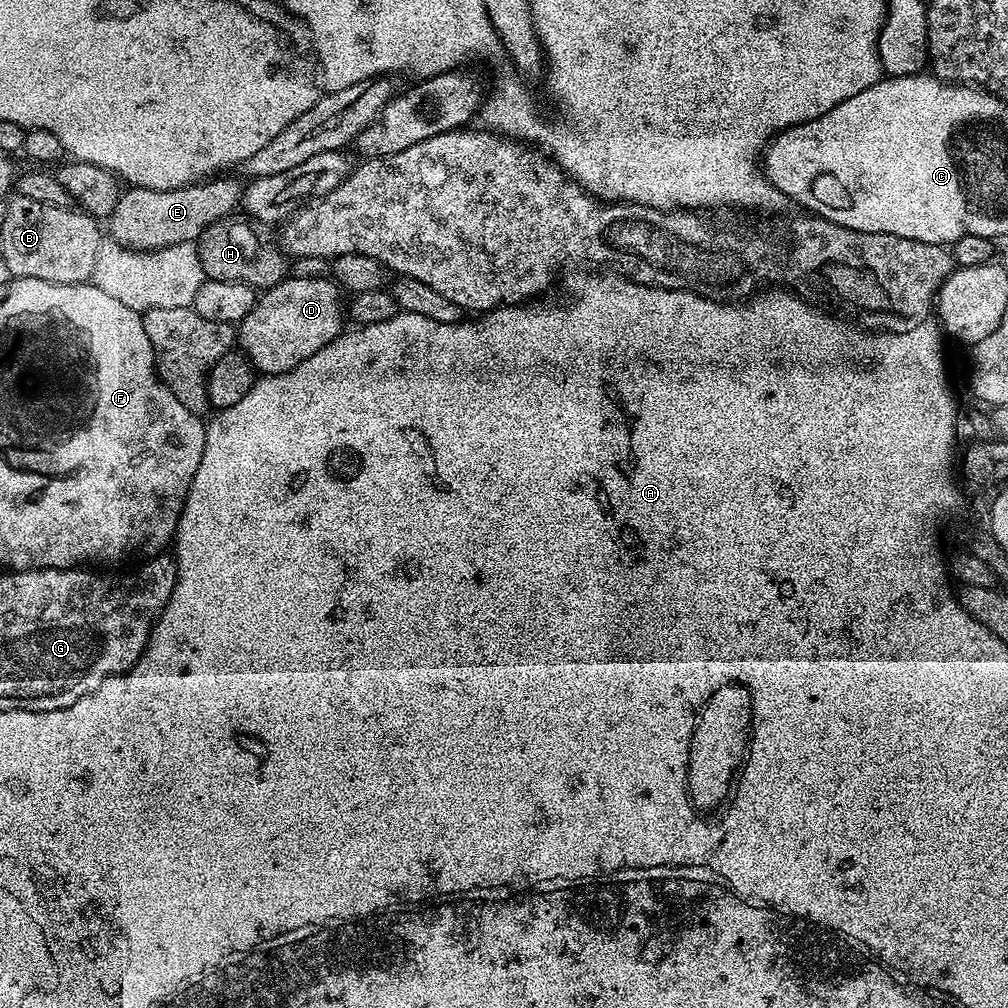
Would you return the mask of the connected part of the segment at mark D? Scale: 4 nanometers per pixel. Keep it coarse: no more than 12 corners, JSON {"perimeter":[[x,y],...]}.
{"perimeter":[[292,274],[257,295],[239,351],[277,376],[345,331],[342,289]]}

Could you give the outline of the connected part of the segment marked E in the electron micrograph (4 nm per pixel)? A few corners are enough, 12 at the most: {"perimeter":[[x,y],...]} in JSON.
{"perimeter":[[239,179],[129,187],[107,235],[133,252],[192,244],[242,204]]}

